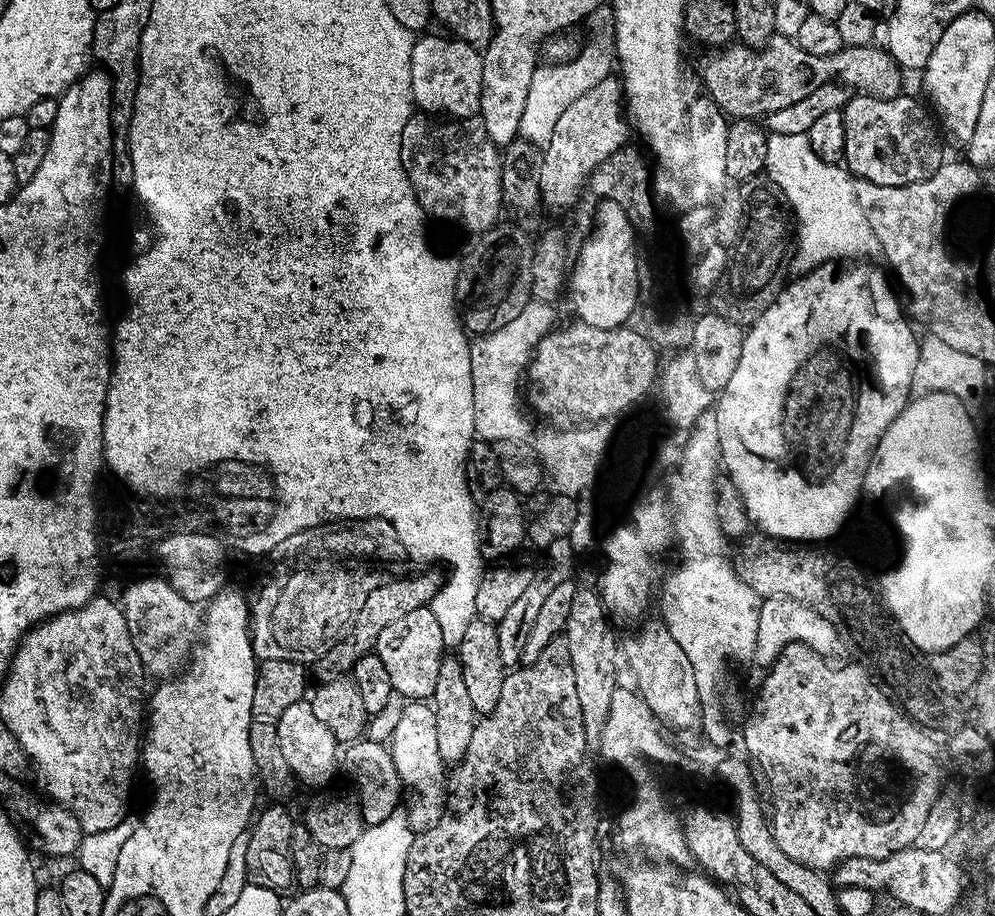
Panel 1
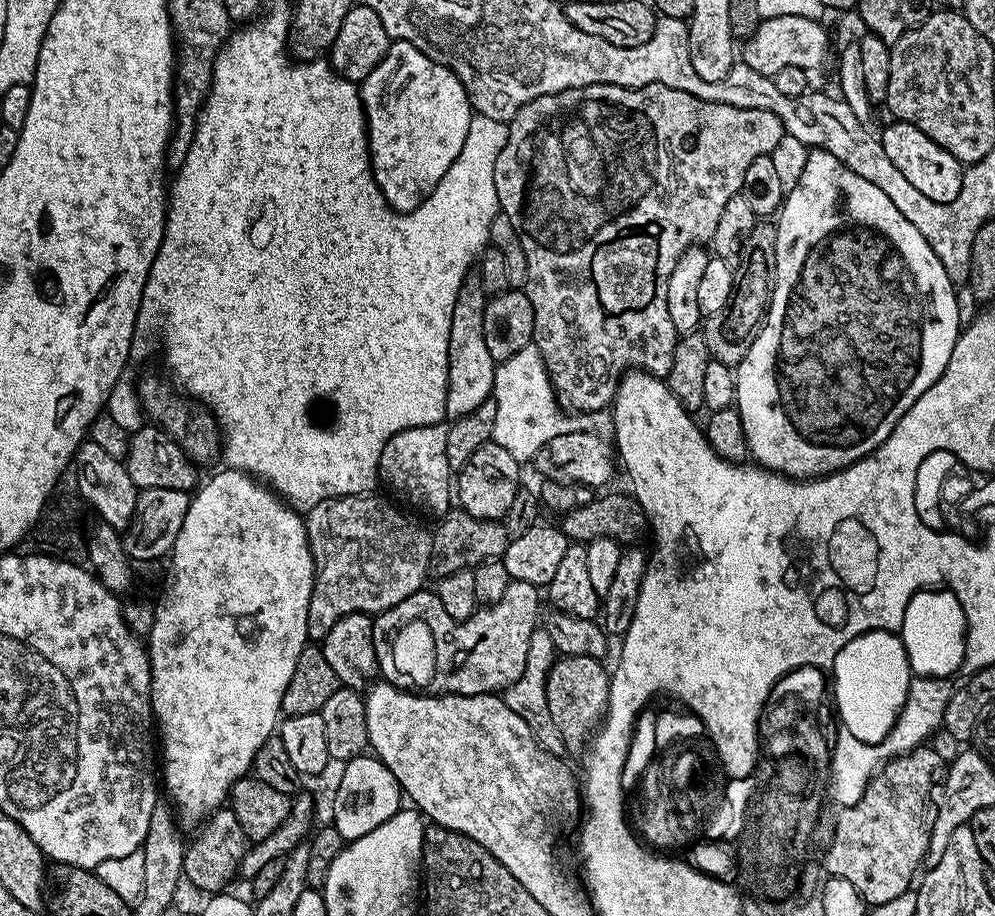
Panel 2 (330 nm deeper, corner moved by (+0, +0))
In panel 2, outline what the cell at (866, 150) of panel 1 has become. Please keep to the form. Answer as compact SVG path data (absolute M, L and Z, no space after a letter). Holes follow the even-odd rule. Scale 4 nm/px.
M902 120L891 123L885 126L884 133L879 133L878 139L882 150L886 150L886 158L894 162L898 174L902 174L902 178L906 178L906 182L910 182L918 194L926 194L926 198L939 204L954 202L954 198L958 198L958 190L962 190L964 168L961 162L956 160L954 154L940 148L918 127Z

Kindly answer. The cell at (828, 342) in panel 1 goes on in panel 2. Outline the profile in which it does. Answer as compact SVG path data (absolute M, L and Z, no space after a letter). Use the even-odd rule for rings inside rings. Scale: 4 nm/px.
M823 150L809 151L802 178L794 187L787 189L783 204L774 220L776 226L776 270L768 311L760 332L754 338L750 350L742 363L737 364L735 373L734 407L741 416L742 429L751 459L762 468L780 472L793 480L814 480L818 476L828 476L831 472L840 472L852 464L860 463L864 456L869 456L877 446L886 442L886 438L899 423L902 414L930 390L928 380L936 380L946 370L950 354L954 354L956 339L959 338L962 325L958 318L956 301L957 285L946 274L938 254L930 250L930 242L918 234L914 222L906 219L906 214L866 178L858 178L834 154Z

